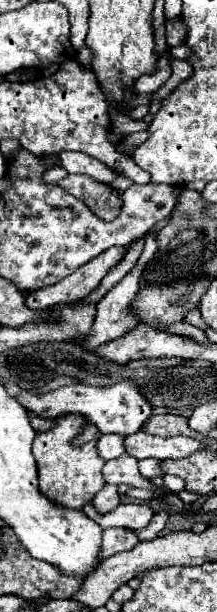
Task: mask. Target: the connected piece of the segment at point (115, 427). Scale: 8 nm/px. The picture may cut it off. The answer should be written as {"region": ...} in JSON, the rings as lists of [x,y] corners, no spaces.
{"region":[[[120,380],[104,388],[84,386],[84,384],[64,386],[40,396],[36,392],[20,392],[16,398],[26,410],[36,412],[40,416],[58,416],[58,414],[70,414],[70,412],[88,416],[102,434],[122,434],[122,436],[134,434],[152,414],[152,404],[142,396],[142,392],[138,392],[138,384],[134,386],[132,380]]]}

